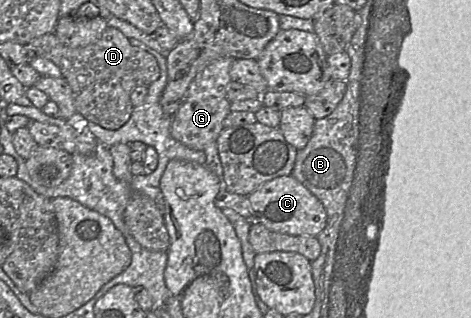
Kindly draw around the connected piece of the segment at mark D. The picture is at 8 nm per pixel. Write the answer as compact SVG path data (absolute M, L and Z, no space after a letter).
M113 27L106 28L98 40L84 47L69 47L61 43L54 32L37 37L25 46L60 68L62 78L72 89L76 117L105 129L115 130L127 123L135 108L130 101L132 91L138 86L149 86L160 75L157 59L149 52L132 45L129 38Z

